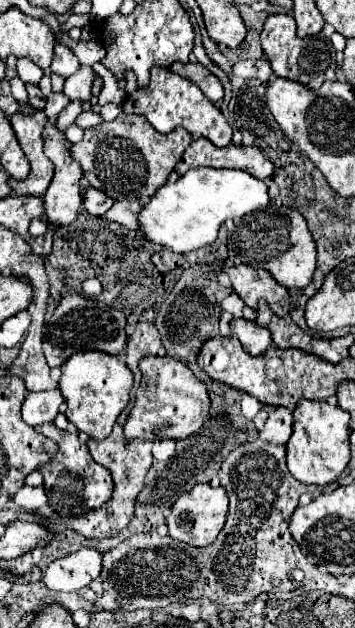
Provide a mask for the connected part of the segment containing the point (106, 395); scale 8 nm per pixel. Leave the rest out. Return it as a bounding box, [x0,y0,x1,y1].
[58,351,132,439]

